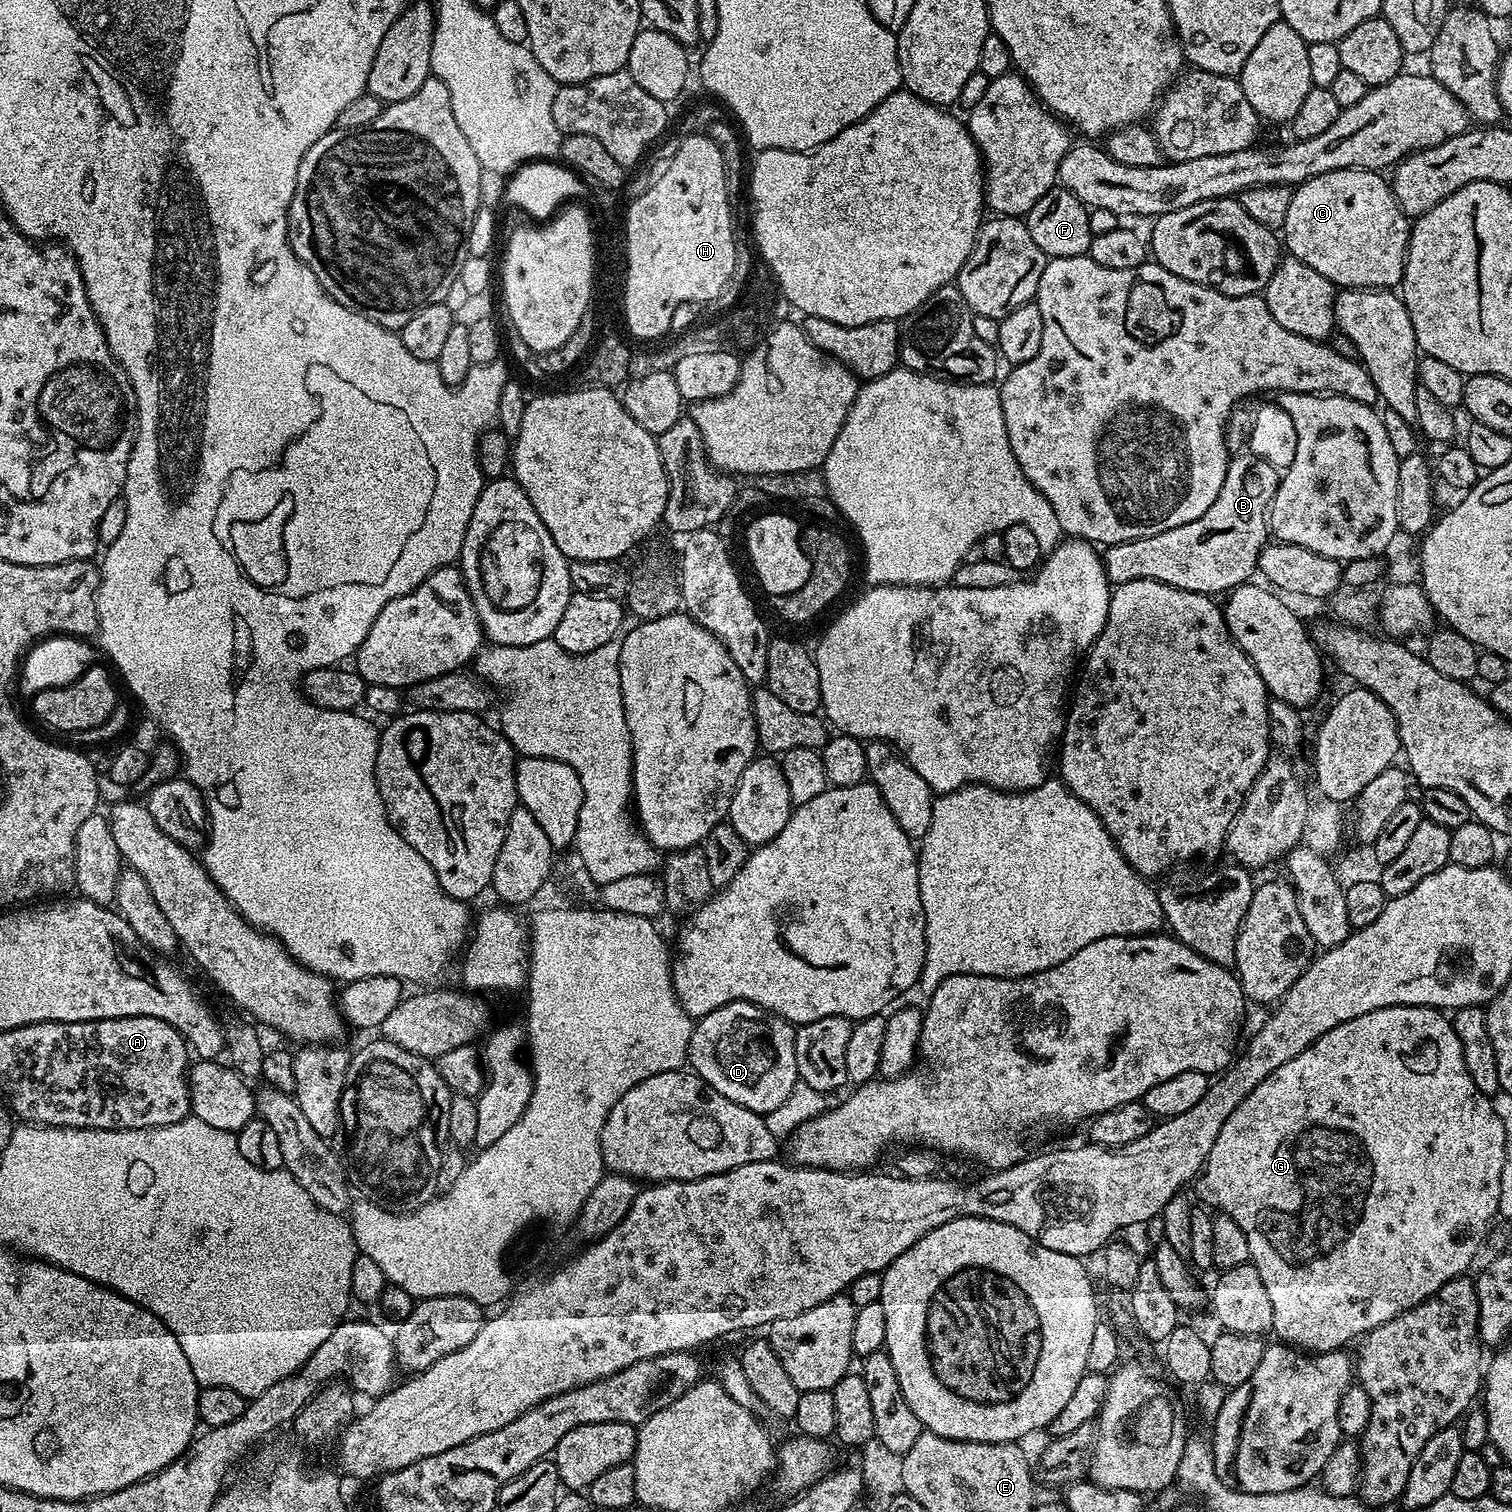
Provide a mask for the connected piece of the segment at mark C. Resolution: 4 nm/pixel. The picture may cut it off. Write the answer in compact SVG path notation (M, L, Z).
M1343 168L1295 185L1282 229L1282 244L1337 289L1392 290L1404 276L1409 217L1398 206L1392 185L1371 168Z

